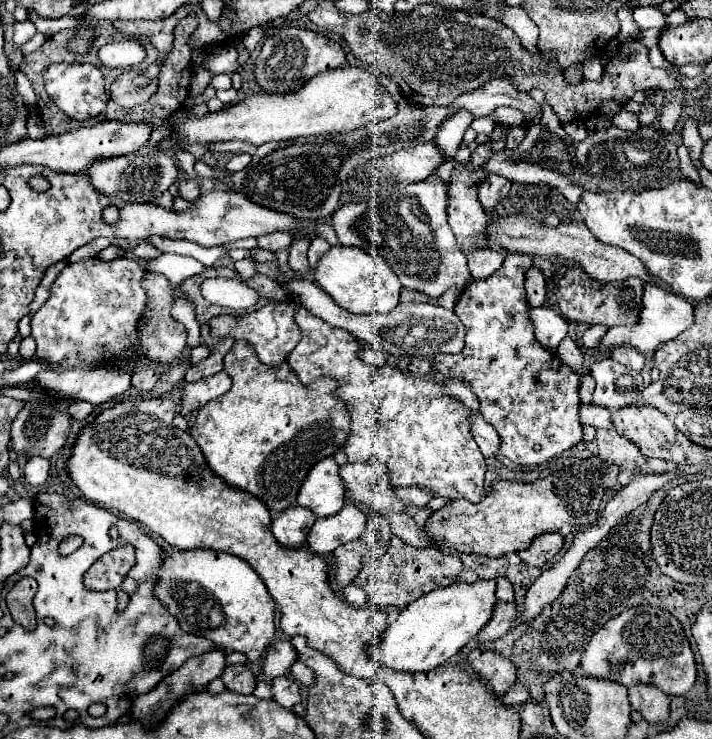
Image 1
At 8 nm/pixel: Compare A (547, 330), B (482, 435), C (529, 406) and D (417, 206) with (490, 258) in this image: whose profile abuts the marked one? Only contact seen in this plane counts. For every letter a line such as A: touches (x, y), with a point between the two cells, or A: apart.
A: apart
B: apart
C: touches (494, 272)
D: touches (468, 267)

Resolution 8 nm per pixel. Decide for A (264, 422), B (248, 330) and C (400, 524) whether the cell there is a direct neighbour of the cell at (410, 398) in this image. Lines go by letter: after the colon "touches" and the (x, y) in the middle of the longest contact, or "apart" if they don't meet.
A: touches (335, 394)
B: touches (299, 330)
C: touches (387, 470)

